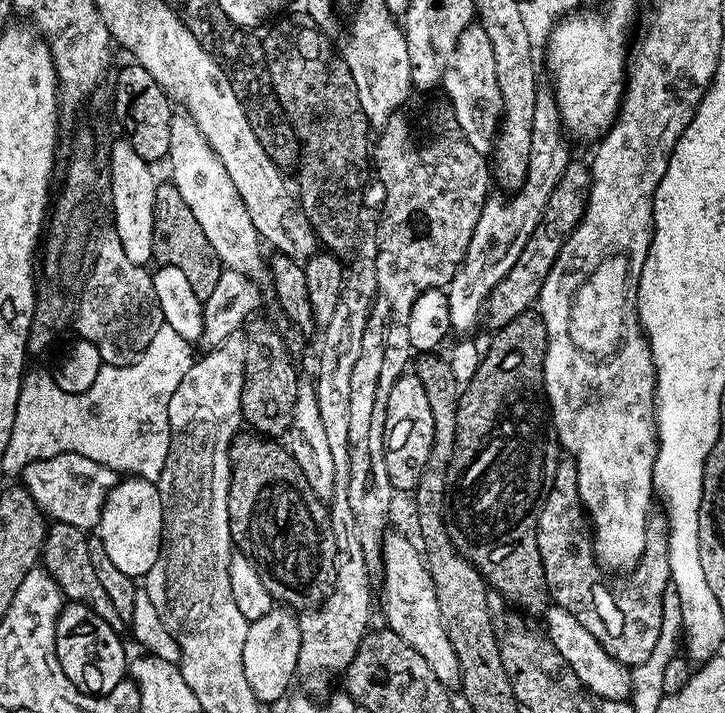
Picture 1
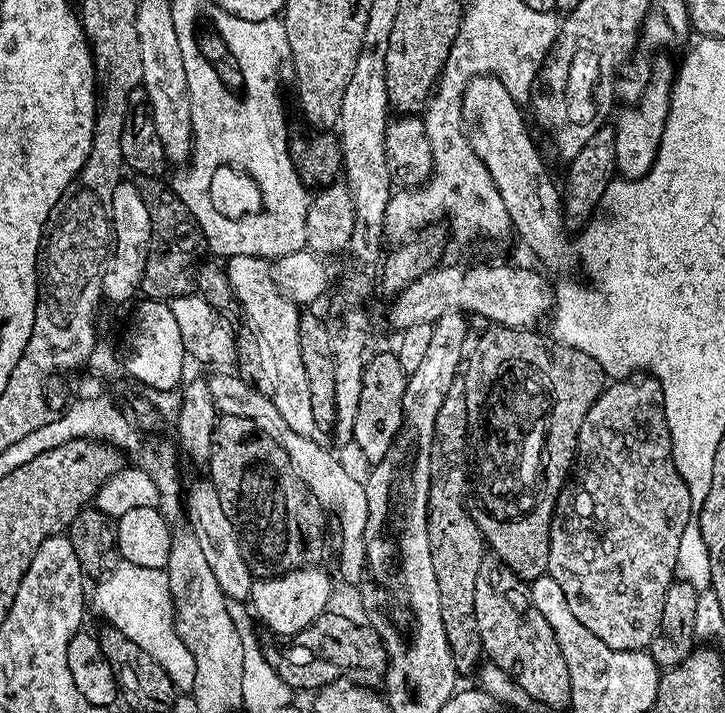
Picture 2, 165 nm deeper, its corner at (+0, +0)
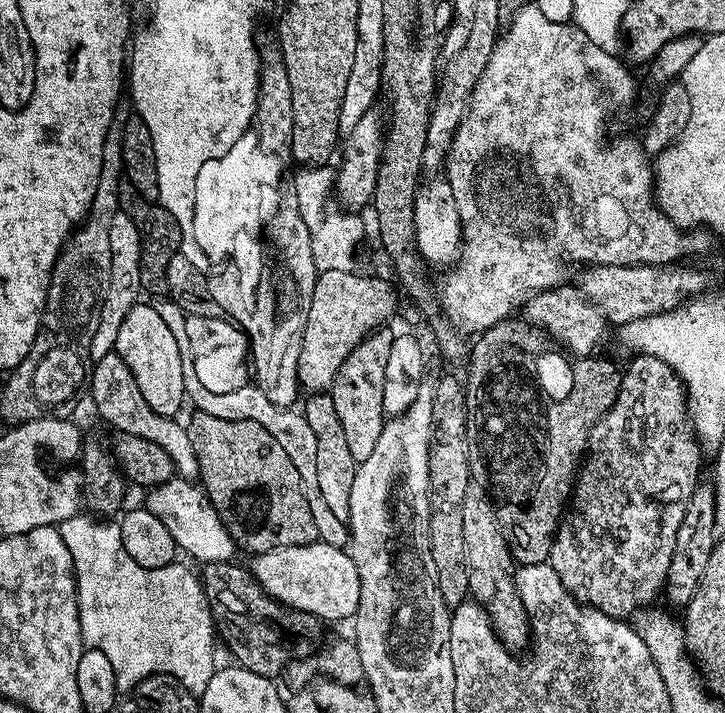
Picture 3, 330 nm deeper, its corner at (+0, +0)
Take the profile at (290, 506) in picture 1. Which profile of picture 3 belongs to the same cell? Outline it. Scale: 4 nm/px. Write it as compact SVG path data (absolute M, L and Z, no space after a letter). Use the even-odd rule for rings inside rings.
M193 411L191 415L192 417L186 420L186 427L190 442L194 446L194 458L198 458L199 483L204 489L204 495L214 506L218 518L222 518L226 530L231 534L237 545L243 551L245 548L246 551L250 552L249 554L257 554L272 551L278 547L302 546L316 542L318 537L314 526L314 514L310 514L310 506L304 497L304 489L300 487L300 475L298 470L294 470L294 462L290 462L290 454L286 454L286 450L282 450L282 442L278 442L278 438L274 438L274 434L270 434L270 430L266 430L266 426L258 426L258 422L253 420L231 421L225 418L214 418L214 414L197 411Z

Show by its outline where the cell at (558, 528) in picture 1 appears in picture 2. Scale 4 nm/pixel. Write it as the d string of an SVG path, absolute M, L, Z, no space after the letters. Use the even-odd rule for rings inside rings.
M637 375L635 378L620 378L609 383L600 397L590 406L586 418L582 418L582 426L576 443L576 459L574 471L565 483L564 489L556 500L556 509L552 511L550 526L550 558L548 559L547 575L562 586L562 594L566 594L566 602L570 602L570 610L574 610L574 618L594 634L594 638L602 638L606 646L623 652L639 652L651 645L662 618L662 602L666 598L666 590L674 582L678 546L682 542L682 530L686 530L686 522L694 518L694 509L690 502L690 490L678 474L678 466L674 466L672 457L672 439L664 413L664 395L662 386L653 376Z

